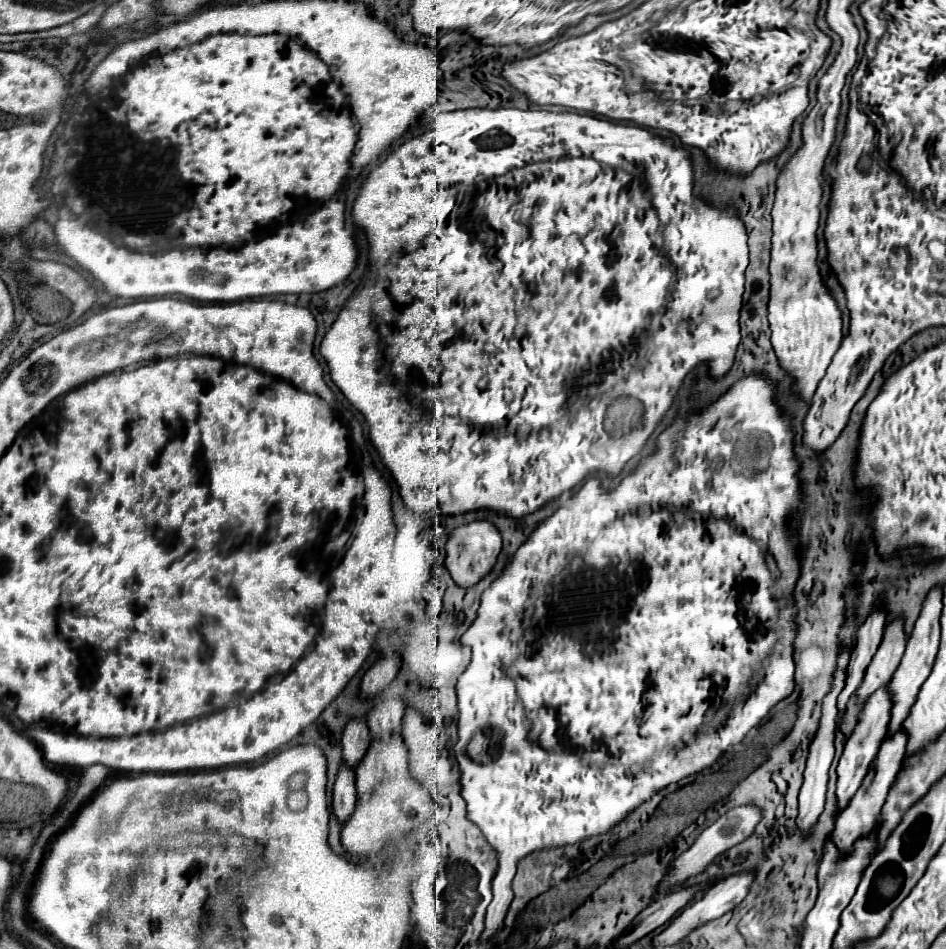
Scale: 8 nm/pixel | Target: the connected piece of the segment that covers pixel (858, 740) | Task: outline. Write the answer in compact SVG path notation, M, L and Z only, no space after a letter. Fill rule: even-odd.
M888 683L882 685L882 689L876 689L874 695L868 697L868 701L864 703L860 715L858 715L858 725L854 727L852 735L848 737L846 745L844 745L844 753L840 757L838 763L838 807L844 809L848 805L848 801L854 797L854 793L858 791L858 785L862 783L864 775L870 769L870 763L874 761L878 747L882 743L882 739L886 737L886 725L890 723L890 709L892 709L892 701L890 701L890 691L888 691Z

